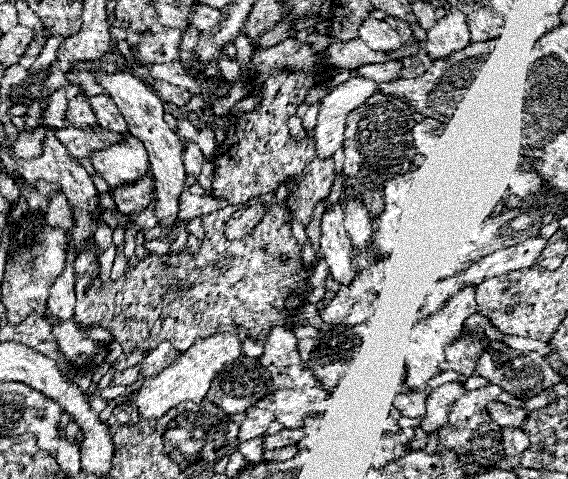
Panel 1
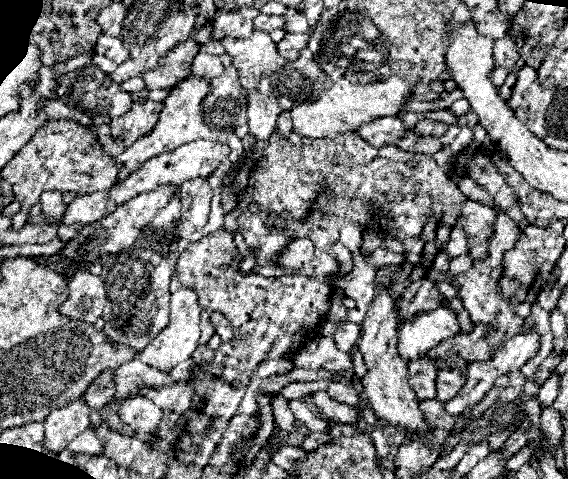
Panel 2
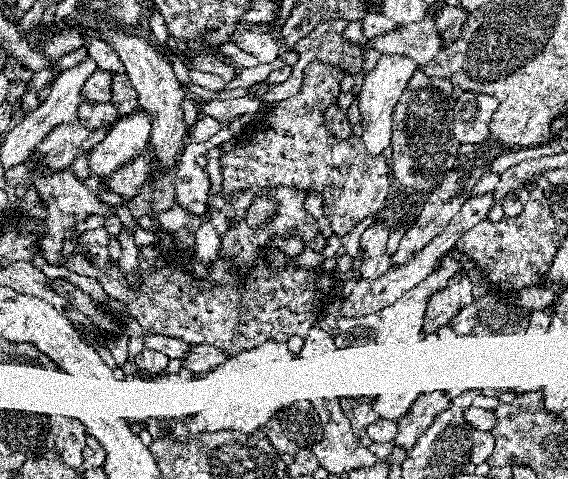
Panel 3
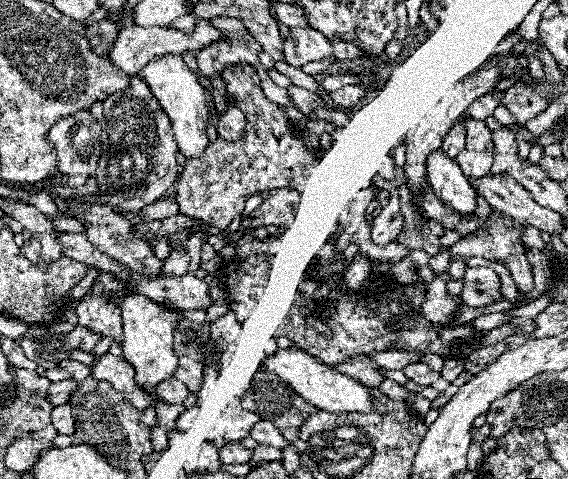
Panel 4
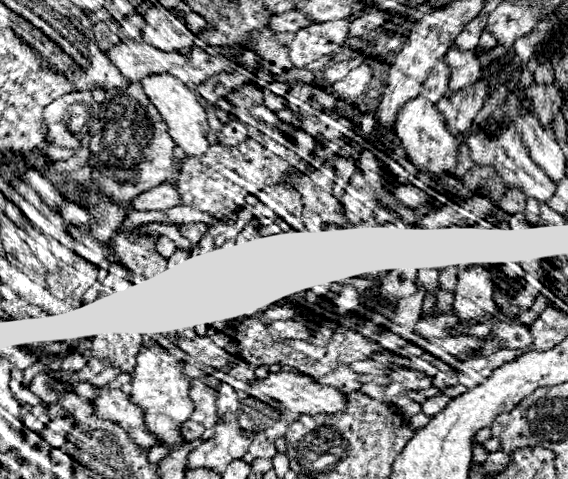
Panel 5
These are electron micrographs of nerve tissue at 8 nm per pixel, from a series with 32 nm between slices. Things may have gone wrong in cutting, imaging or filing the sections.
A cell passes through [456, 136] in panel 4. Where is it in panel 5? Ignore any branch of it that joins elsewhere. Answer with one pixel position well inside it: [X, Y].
[437, 85]

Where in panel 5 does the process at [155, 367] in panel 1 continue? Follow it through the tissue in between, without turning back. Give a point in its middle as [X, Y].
[346, 380]

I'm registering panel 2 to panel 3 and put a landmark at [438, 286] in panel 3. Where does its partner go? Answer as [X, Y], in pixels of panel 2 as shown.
[139, 146]

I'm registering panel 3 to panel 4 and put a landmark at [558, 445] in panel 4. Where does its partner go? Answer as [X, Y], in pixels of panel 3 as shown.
[8, 472]

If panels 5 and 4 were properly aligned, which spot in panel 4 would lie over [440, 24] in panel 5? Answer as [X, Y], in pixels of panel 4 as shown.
[457, 88]

